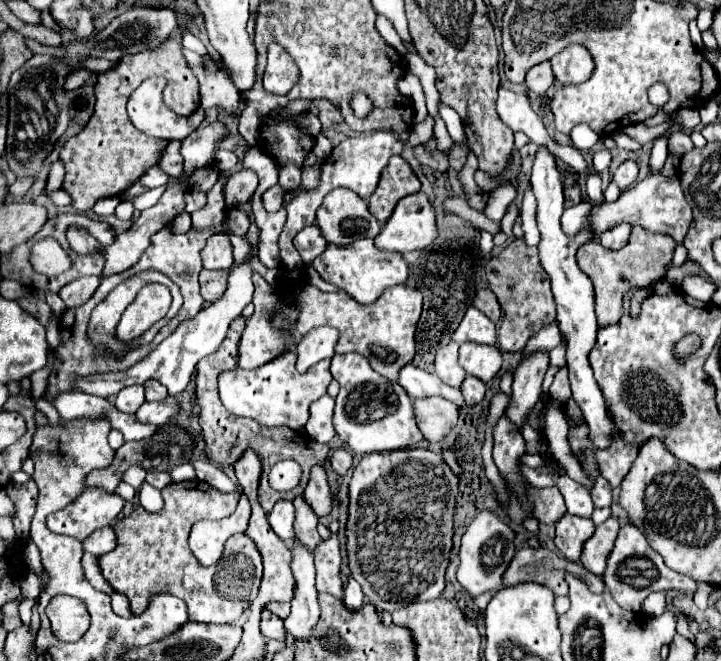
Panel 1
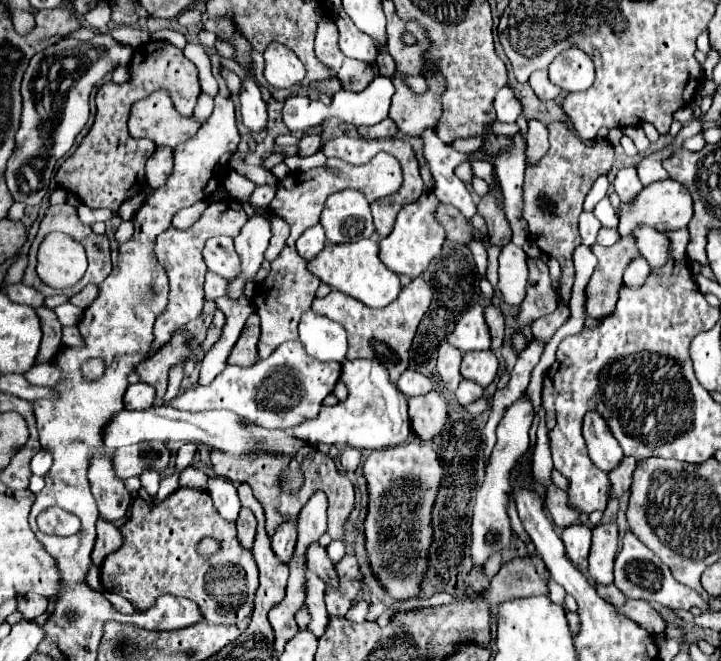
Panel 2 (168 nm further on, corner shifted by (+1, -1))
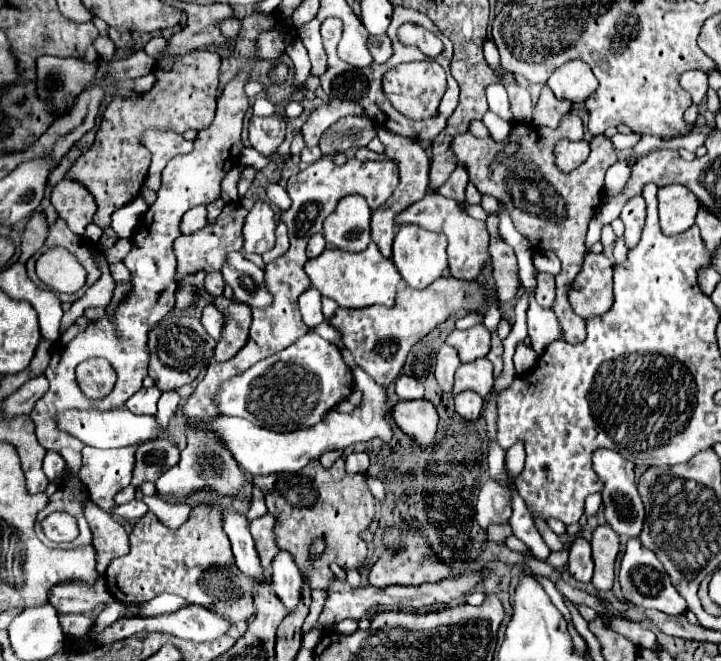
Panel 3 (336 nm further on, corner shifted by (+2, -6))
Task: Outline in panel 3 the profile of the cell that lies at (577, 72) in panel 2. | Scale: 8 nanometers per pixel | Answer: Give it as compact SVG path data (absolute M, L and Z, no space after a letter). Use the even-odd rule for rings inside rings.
M571 60L551 74L547 86L561 100L585 102L597 90L597 78L585 62Z

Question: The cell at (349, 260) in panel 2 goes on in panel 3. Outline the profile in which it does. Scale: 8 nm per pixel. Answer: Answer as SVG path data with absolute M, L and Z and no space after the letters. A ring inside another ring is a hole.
M373 242L363 252L341 252L327 248L317 258L307 260L305 272L311 278L311 284L321 290L323 296L335 300L341 308L367 308L373 304L393 306L397 284L401 282L401 274L397 272L393 262L389 258L383 258Z

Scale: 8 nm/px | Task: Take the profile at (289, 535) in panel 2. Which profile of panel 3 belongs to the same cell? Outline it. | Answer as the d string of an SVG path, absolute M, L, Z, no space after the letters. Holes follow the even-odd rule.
M285 550L277 554L273 560L273 576L271 576L273 592L277 598L285 604L287 612L293 612L301 600L301 586L303 586L303 576L299 568L293 562L293 556Z

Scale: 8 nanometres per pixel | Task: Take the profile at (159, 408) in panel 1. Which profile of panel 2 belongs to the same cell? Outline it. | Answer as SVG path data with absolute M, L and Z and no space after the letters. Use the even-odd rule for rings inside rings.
M300 341L282 343L270 357L260 359L252 367L228 365L210 385L192 387L182 391L174 401L156 401L154 405L170 405L172 409L184 409L190 413L210 411L210 409L228 409L262 425L264 429L290 429L302 421L318 417L322 399L332 393L340 377L340 363L328 361L310 361L306 357Z

